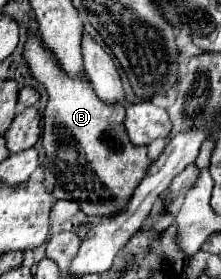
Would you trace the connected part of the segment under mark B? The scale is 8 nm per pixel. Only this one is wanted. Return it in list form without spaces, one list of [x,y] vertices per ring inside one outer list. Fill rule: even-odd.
[[[29,38],[25,44],[25,58],[29,62],[31,74],[33,78],[45,86],[47,94],[49,94],[49,104],[43,112],[43,148],[45,148],[45,156],[43,156],[43,168],[45,168],[45,186],[51,190],[51,194],[55,198],[71,198],[73,202],[77,202],[77,206],[81,208],[81,212],[85,212],[87,216],[105,216],[105,218],[113,218],[113,214],[121,214],[121,210],[125,210],[125,206],[129,204],[129,198],[133,194],[133,190],[139,186],[141,178],[145,178],[149,166],[153,164],[153,160],[149,160],[147,156],[147,148],[135,148],[127,134],[125,134],[125,108],[123,106],[107,106],[103,104],[91,82],[83,82],[83,80],[73,80],[69,78],[53,60],[53,54],[37,40],[37,38]]]

